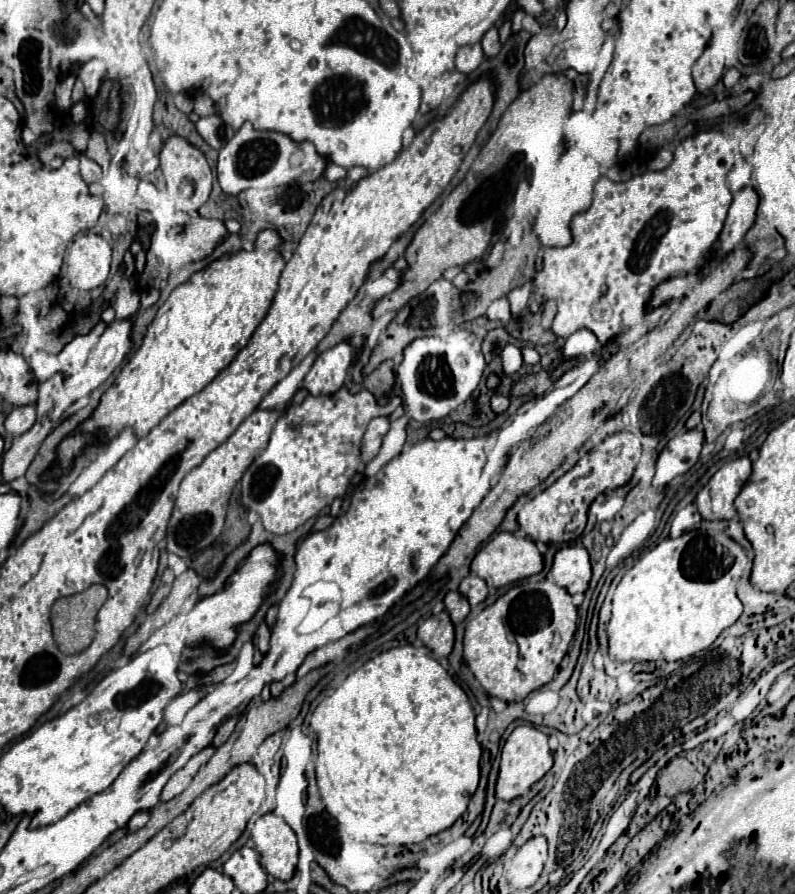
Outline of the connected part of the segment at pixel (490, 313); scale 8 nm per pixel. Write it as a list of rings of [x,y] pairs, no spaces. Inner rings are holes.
[[[505,296],[497,298],[489,308],[487,308],[487,318],[491,320],[499,320],[499,322],[507,322],[511,318],[511,312],[509,312],[509,302]]]

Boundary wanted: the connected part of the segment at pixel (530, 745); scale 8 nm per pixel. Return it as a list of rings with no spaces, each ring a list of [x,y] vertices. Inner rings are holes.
[[[517,726],[511,736],[507,738],[501,750],[501,766],[497,778],[497,798],[499,800],[513,800],[519,798],[521,792],[529,790],[535,782],[539,782],[553,766],[553,752],[547,742],[547,734],[533,726]]]

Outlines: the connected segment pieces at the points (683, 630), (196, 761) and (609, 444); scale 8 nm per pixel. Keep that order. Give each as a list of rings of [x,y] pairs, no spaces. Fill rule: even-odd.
[[[691,530],[679,538],[663,540],[621,578],[613,594],[609,654],[617,660],[681,660],[711,646],[743,612],[743,604],[737,598],[737,582],[747,562],[743,546],[719,530]]]
[[[211,750],[199,752],[199,754],[195,754],[179,772],[175,772],[175,774],[169,778],[169,782],[165,784],[163,792],[161,792],[161,802],[167,802],[167,800],[179,796],[179,794],[189,786],[189,782],[193,780],[195,772],[199,772],[201,764],[205,764],[209,758],[211,758]]]
[[[617,432],[605,438],[589,454],[585,454],[567,474],[563,474],[553,486],[537,494],[533,500],[525,502],[525,506],[517,514],[521,530],[527,534],[529,540],[545,544],[559,544],[581,538],[587,524],[587,510],[591,502],[605,490],[625,486],[631,480],[635,466],[641,460],[641,454],[641,440],[631,432]]]

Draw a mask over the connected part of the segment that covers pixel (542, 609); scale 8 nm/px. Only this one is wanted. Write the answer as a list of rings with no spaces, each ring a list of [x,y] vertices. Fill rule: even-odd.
[[[523,580],[467,622],[463,661],[488,695],[505,702],[521,702],[529,692],[553,680],[575,636],[575,628],[577,608],[565,588],[559,588],[553,580]]]

